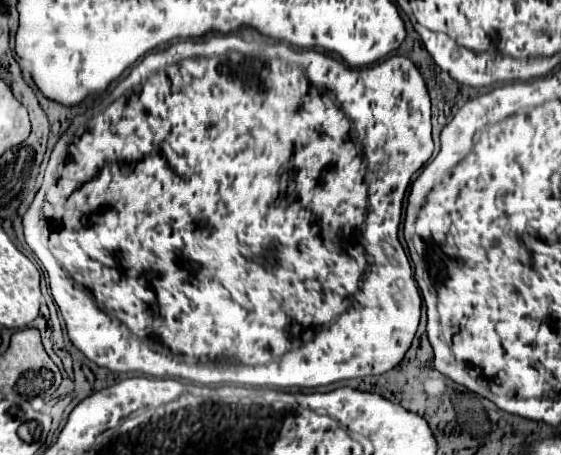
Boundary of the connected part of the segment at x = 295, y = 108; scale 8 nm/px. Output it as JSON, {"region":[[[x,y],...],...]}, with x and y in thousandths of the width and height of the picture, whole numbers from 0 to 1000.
{"region":[[[431,59],[422,77],[408,79],[378,75],[371,81],[335,86],[307,97],[296,110],[264,119],[232,163],[216,176],[209,189],[166,220],[160,237],[132,259],[125,279],[105,305],[94,327],[86,363],[80,371],[77,402],[64,422],[53,457],[43,470],[43,519],[50,541],[61,549],[68,571],[75,576],[78,593],[86,598],[91,646],[111,686],[118,708],[121,738],[128,756],[164,796],[175,804],[189,804],[200,818],[250,818],[271,831],[324,831],[342,835],[346,844],[378,848],[378,844],[439,844],[439,848],[481,848],[481,853],[563,853],[595,844],[620,831],[649,831],[649,826],[677,826],[699,813],[724,778],[742,734],[749,708],[749,642],[742,615],[734,611],[734,589],[724,567],[724,554],[709,527],[709,501],[717,479],[717,444],[724,413],[731,404],[734,382],[770,343],[774,312],[770,312],[770,277],[766,277],[766,211],[756,185],[752,163],[738,145],[738,136],[724,123],[699,123],[656,149],[620,149],[617,141],[570,119],[563,110],[531,110],[504,92],[485,88],[463,75],[447,59]]]}

